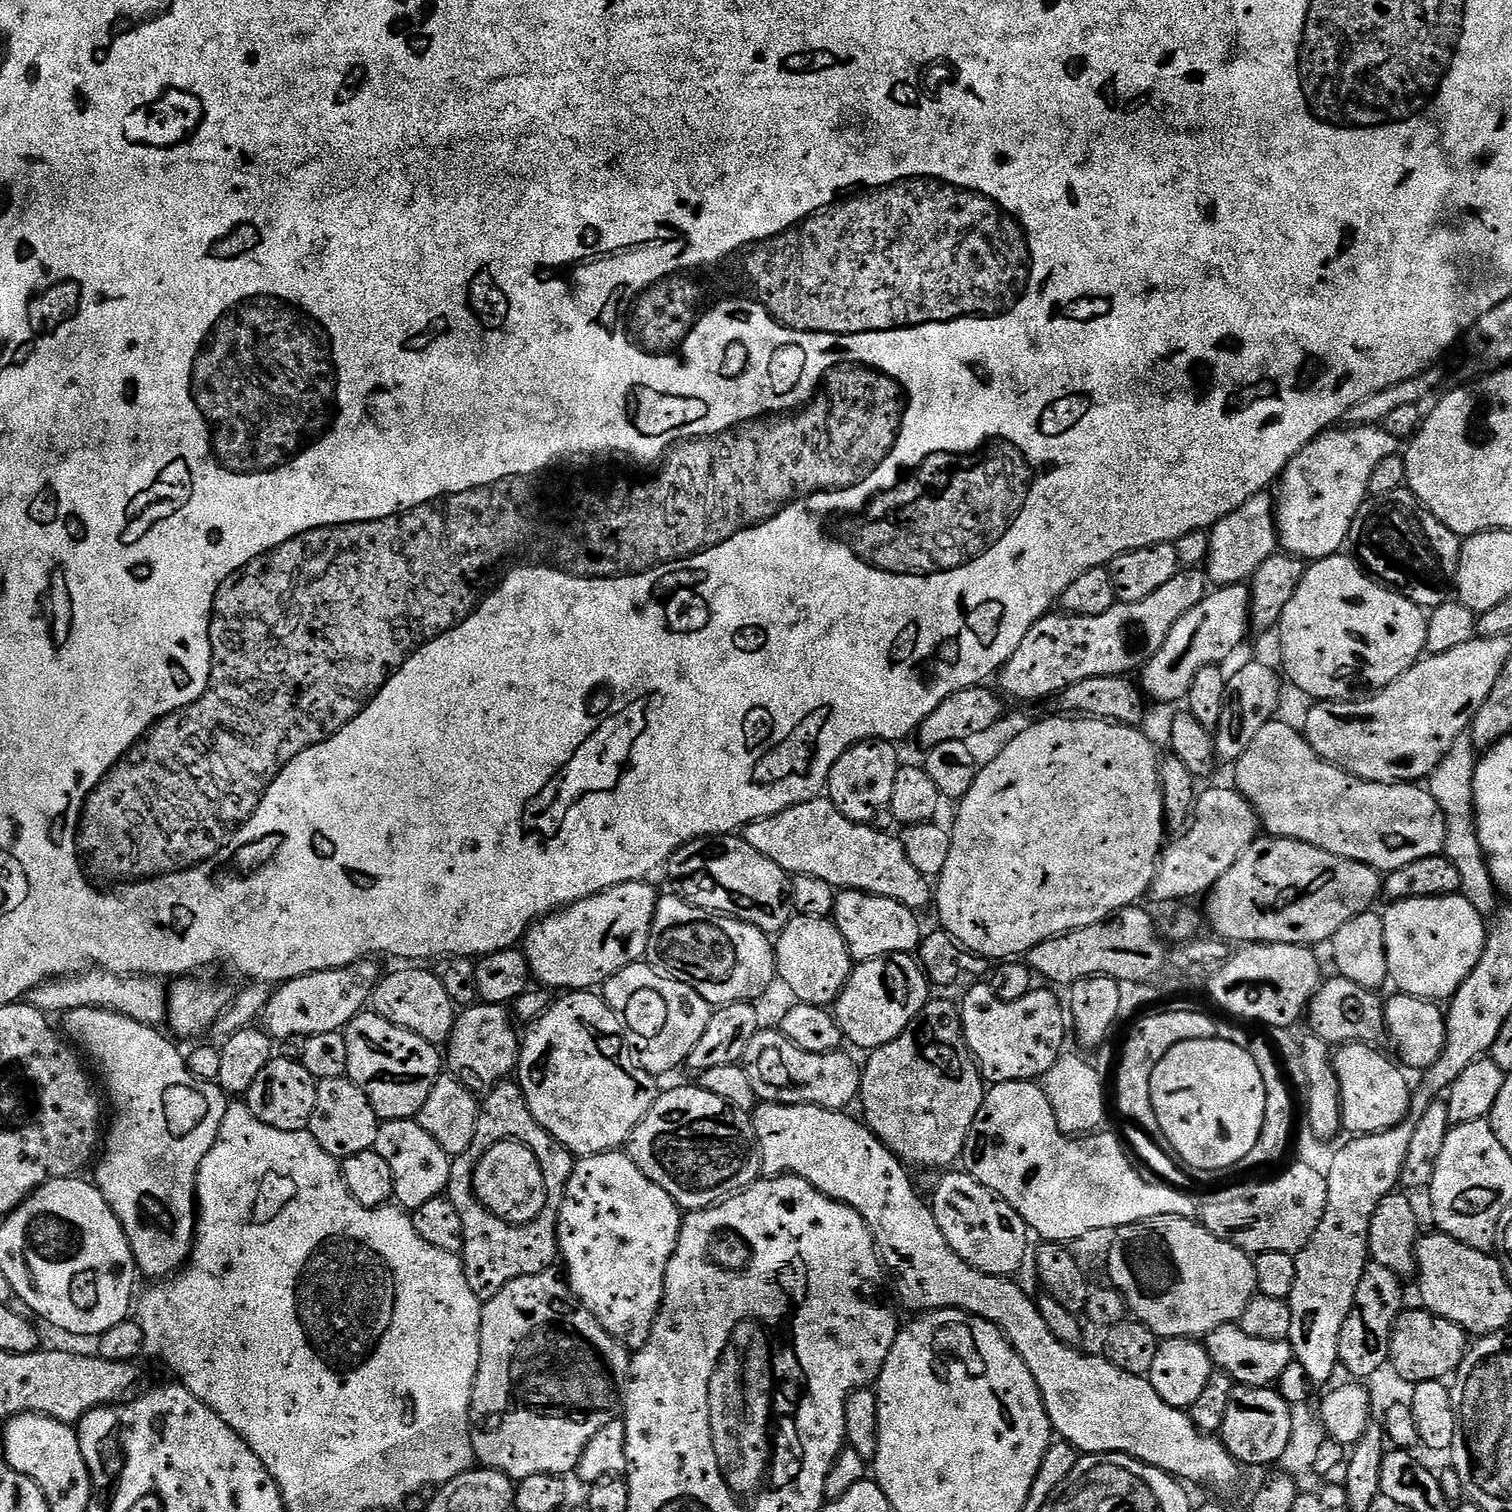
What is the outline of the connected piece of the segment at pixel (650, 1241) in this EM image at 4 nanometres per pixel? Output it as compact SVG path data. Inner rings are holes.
M627 1151L603 1152L577 1159L574 1170L570 1174L570 1182L566 1186L566 1194L556 1227L556 1237L560 1247L559 1259L562 1264L564 1260L565 1270L563 1269L563 1271L566 1273L568 1287L571 1288L572 1293L584 1303L586 1310L590 1310L590 1314L594 1314L594 1318L598 1318L598 1322L602 1322L604 1329L621 1341L624 1347L629 1350L641 1348L650 1338L650 1330L654 1326L656 1315L660 1312L660 1303L664 1297L666 1266L670 1266L670 1258L674 1254L674 1246L678 1242L681 1219L680 1205L674 1202L674 1198L670 1198L670 1194L666 1194L666 1190L662 1190L662 1186L658 1186L658 1182L650 1182L650 1178L646 1178L646 1174L642 1174L642 1170L638 1170L638 1166L630 1159Z

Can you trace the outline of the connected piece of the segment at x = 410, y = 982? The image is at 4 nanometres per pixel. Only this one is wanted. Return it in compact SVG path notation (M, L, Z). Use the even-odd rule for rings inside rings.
M400 966L397 972L392 972L389 976L387 973L372 991L370 1004L379 1016L386 1018L391 1024L396 1024L400 1028L405 1028L414 1034L418 1034L418 1038L422 1038L426 1042L444 1046L447 1045L448 1036L452 1032L452 1027L458 1015L458 1008L457 1005L452 1003L450 994L446 994L446 989L442 986L442 982L438 982L435 971L428 969L427 972L424 968L427 967Z

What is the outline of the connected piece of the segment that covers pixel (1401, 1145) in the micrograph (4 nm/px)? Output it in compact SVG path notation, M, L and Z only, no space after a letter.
M1405 1122L1388 1128L1385 1132L1369 1132L1352 1138L1332 1156L1326 1167L1328 1177L1328 1201L1326 1214L1322 1214L1322 1222L1318 1222L1318 1230L1310 1238L1310 1242L1301 1252L1295 1253L1296 1277L1293 1290L1287 1301L1290 1306L1290 1334L1287 1341L1292 1346L1295 1363L1306 1369L1313 1385L1324 1384L1340 1364L1338 1354L1338 1338L1342 1334L1342 1322L1350 1314L1354 1306L1354 1294L1358 1294L1358 1282L1362 1282L1364 1267L1370 1262L1368 1255L1368 1235L1370 1234L1370 1218L1374 1218L1374 1210L1382 1202L1382 1198L1393 1195L1397 1191L1400 1175L1406 1166L1406 1150L1410 1150L1410 1138L1414 1138L1414 1123Z

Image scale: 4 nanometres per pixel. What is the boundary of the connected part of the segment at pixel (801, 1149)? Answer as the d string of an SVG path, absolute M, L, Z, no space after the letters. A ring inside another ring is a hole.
M767 1102L757 1103L754 1111L751 1113L752 1125L756 1131L756 1146L760 1149L760 1163L762 1172L765 1177L770 1176L787 1176L789 1174L802 1178L806 1182L810 1182L810 1186L817 1188L822 1194L826 1194L830 1199L842 1202L846 1206L850 1206L854 1210L858 1210L858 1214L862 1214L862 1218L868 1224L868 1229L872 1232L872 1237L876 1243L876 1251L879 1252L881 1261L889 1273L896 1272L896 1276L900 1281L897 1282L896 1288L900 1291L900 1296L904 1299L904 1304L908 1308L913 1308L916 1314L925 1312L935 1312L937 1308L957 1308L963 1312L971 1312L972 1315L982 1318L986 1322L990 1322L994 1327L999 1328L1008 1341L1012 1343L1013 1350L1022 1358L1022 1362L1026 1362L1026 1366L1034 1374L1034 1382L1038 1382L1038 1390L1044 1399L1046 1412L1052 1423L1052 1431L1061 1441L1067 1442L1076 1447L1076 1451L1081 1454L1099 1454L1102 1452L1120 1452L1123 1456L1132 1456L1135 1460L1141 1460L1144 1464L1154 1466L1158 1470L1168 1472L1176 1477L1181 1482L1192 1484L1205 1484L1208 1488L1228 1488L1240 1476L1242 1471L1241 1465L1228 1453L1228 1447L1224 1444L1223 1439L1217 1438L1215 1435L1209 1434L1207 1431L1201 1430L1192 1420L1191 1415L1185 1409L1175 1408L1170 1406L1160 1397L1158 1390L1154 1390L1154 1386L1143 1376L1135 1376L1134 1374L1126 1374L1122 1370L1118 1370L1118 1366L1114 1366L1110 1361L1105 1360L1103 1355L1087 1356L1084 1352L1079 1352L1079 1347L1063 1344L1058 1338L1054 1338L1054 1334L1050 1330L1050 1326L1046 1326L1046 1318L1042 1318L1040 1309L1035 1299L1031 1300L1022 1289L1015 1283L1015 1279L1006 1276L986 1276L979 1272L976 1268L971 1268L962 1258L958 1258L958 1254L954 1254L954 1250L946 1242L946 1238L942 1234L942 1230L938 1226L938 1222L934 1218L929 1201L924 1200L916 1193L916 1188L912 1185L912 1180L908 1177L909 1169L904 1161L900 1160L884 1143L878 1139L875 1134L868 1129L868 1125L856 1120L852 1116L847 1116L849 1113L844 1110L834 1108L823 1108L817 1104L769 1104Z

